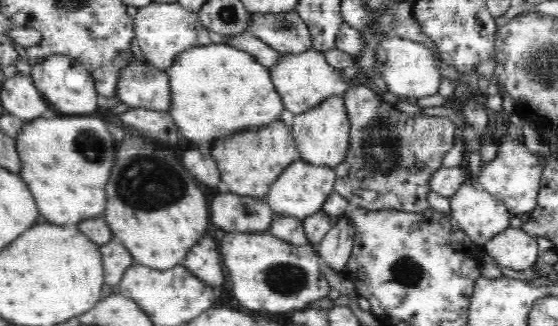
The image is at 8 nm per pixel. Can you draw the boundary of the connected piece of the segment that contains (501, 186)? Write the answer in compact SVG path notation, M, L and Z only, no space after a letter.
M517 136L509 139L509 163L481 163L480 175L471 183L482 187L502 201L511 214L531 214L537 208L537 197L540 195L542 166L539 157L527 150L525 144L517 142Z

